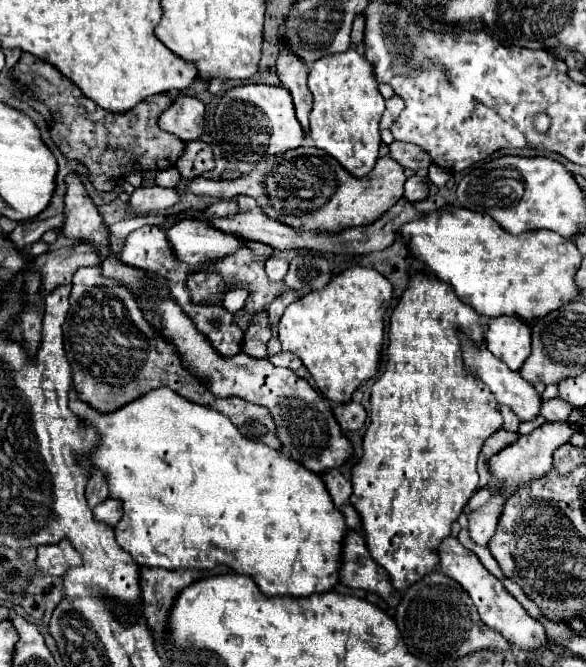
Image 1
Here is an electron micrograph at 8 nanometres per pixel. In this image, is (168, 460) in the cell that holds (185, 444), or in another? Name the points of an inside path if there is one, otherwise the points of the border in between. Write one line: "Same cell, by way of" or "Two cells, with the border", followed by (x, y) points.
Same cell, by way of (173, 449)

